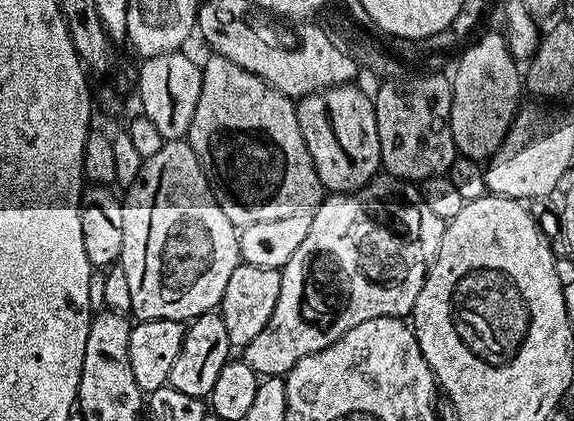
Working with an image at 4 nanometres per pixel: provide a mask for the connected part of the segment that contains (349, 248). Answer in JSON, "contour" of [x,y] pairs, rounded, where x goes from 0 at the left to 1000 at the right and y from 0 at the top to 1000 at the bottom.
{"contour":[[[648,428],[638,442],[617,456],[578,458],[575,466],[564,468],[563,477],[547,492],[542,508],[538,553],[531,561],[531,572],[510,599],[509,615],[502,618],[488,644],[491,656],[490,689],[484,694],[483,722],[477,724],[476,748],[469,755],[469,770],[441,803],[430,824],[425,824],[423,855],[434,862],[448,888],[460,895],[497,893],[519,855],[542,843],[545,836],[573,827],[582,812],[594,808],[594,798],[601,798],[601,789],[608,789],[608,779],[622,779],[622,770],[636,770],[636,760],[657,760],[659,755],[707,758],[721,739],[723,715],[733,694],[737,667],[744,660],[747,637],[733,637],[733,632],[720,637],[720,651],[713,651],[713,660],[699,675],[699,698],[688,694],[688,684],[674,684],[674,689],[660,684],[660,508],[646,508],[646,499],[653,499],[653,489],[662,489],[666,482],[660,475],[660,428]]]}

